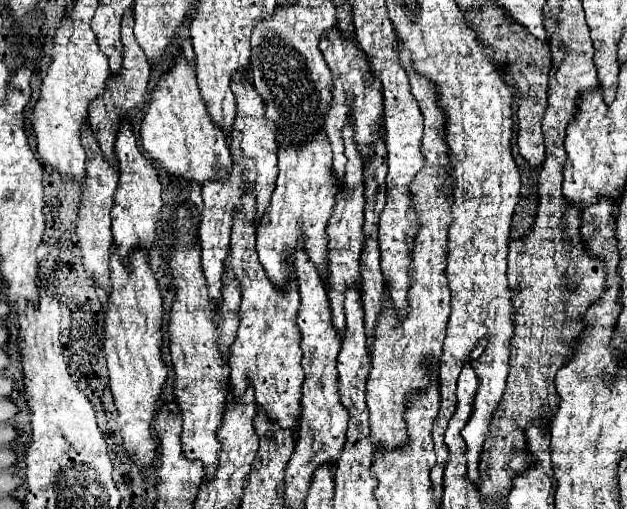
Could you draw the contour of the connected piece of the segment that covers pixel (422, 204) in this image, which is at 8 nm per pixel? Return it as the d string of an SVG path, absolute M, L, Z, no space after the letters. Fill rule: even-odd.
M401 46L401 64L409 72L411 92L421 106L421 114L425 118L425 134L423 134L423 156L425 166L411 182L411 192L415 198L415 210L419 210L419 218L423 218L415 248L413 248L413 264L411 264L411 280L413 286L409 290L411 310L409 316L399 322L389 298L383 302L383 312L375 326L375 344L371 354L371 372L367 378L367 408L369 408L369 424L371 424L371 440L375 452L393 452L403 450L409 444L405 410L411 392L427 390L431 384L439 384L439 358L443 350L447 320L449 320L449 290L447 278L443 274L445 254L447 254L447 226L451 224L449 216L449 198L445 190L451 190L451 182L443 174L443 162L447 162L447 146L443 142L443 112L437 108L437 94L425 78L417 76L409 66L409 50Z

